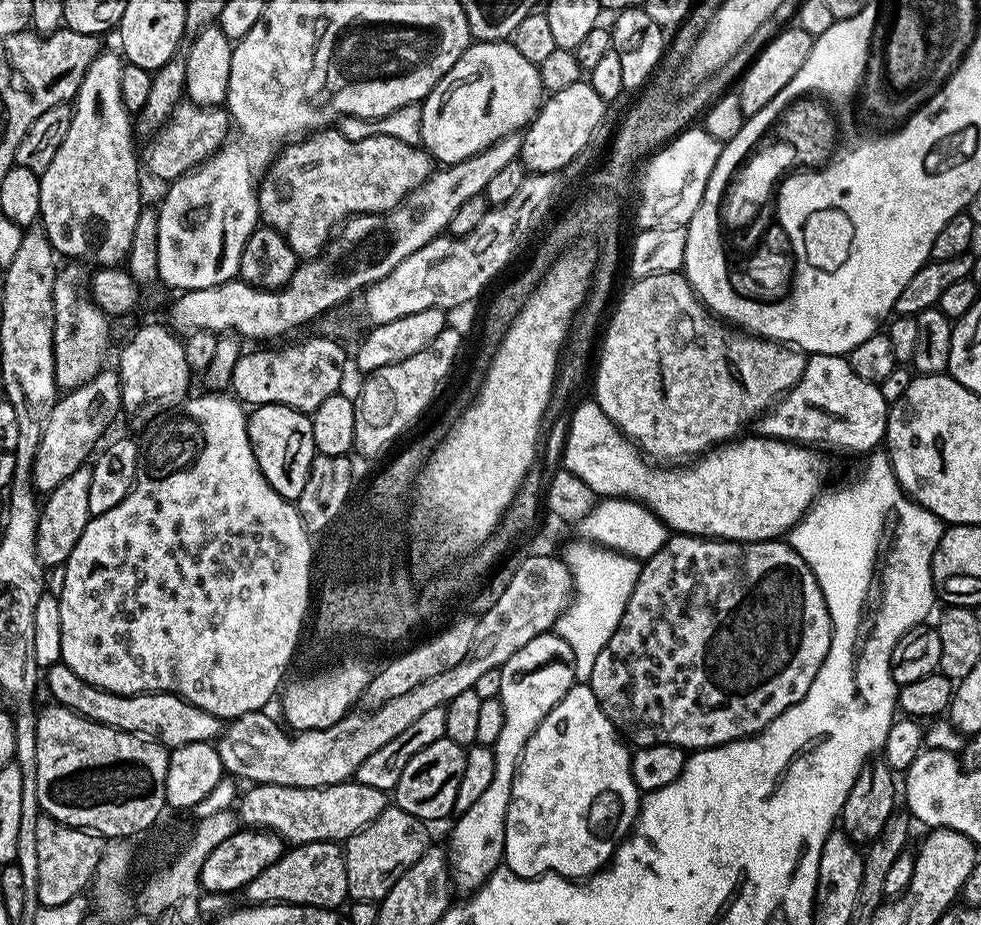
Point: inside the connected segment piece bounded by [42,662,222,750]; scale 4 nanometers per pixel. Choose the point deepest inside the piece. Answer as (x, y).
(163, 716)

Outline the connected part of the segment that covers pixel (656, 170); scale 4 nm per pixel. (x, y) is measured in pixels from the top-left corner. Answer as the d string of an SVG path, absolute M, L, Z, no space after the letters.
M693 126L675 136L660 151L653 152L643 165L644 177L640 180L640 201L636 204L636 220L640 223L639 227L646 229L687 226L690 218L694 218L694 210L698 210L702 202L702 194L706 194L706 182L710 182L710 174L718 162L721 147L721 141L715 140L703 127Z

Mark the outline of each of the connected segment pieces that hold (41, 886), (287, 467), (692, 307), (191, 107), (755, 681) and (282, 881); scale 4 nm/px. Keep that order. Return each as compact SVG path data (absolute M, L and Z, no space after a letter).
M39 815L35 827L35 845L38 854L38 898L41 908L60 906L70 898L81 895L84 887L93 883L96 867L102 858L105 837L82 828L58 822Z
M262 404L251 409L248 437L254 458L258 462L258 470L262 470L266 482L274 490L278 490L282 498L295 502L302 494L302 486L306 486L310 462L317 454L311 419L290 406Z
M680 272L654 274L641 280L633 279L631 283L632 285L624 293L622 293L623 291L619 293L618 299L611 309L610 319L602 332L602 342L604 338L604 345L601 346L600 344L598 348L598 354L600 350L600 365L597 366L596 364L594 368L594 376L596 372L596 396L594 396L594 403L608 415L610 422L617 424L621 432L633 444L637 445L641 452L651 457L653 461L680 462L683 461L680 460L683 456L696 458L725 442L737 439L745 431L743 428L752 419L753 423L757 418L763 416L777 400L785 396L802 378L802 374L806 370L808 356L801 349L781 344L779 340L766 340L763 336L753 336L743 330L737 330L735 327L729 326L725 321L713 316L697 300L695 292L688 284L688 280Z
M191 102L177 104L169 114L168 121L147 141L148 149L145 152L143 149L142 164L147 175L149 172L163 182L171 182L191 172L197 164L203 164L224 145L230 132L229 124L230 117L223 107L199 108Z
M672 534L654 555L641 563L634 594L630 594L630 602L626 602L626 610L618 622L618 630L614 630L610 642L602 646L602 654L598 654L597 660L594 661L594 670L587 683L594 690L598 706L602 706L606 718L610 718L621 737L627 738L633 745L673 744L685 750L716 748L719 744L728 744L731 740L745 740L747 736L756 735L770 722L774 722L778 714L797 704L806 694L806 690L810 690L810 682L814 682L830 650L831 641L832 619L822 590L810 566L791 544L779 539L741 542Z
M334 840L289 847L280 855L278 862L274 862L274 866L266 866L254 882L243 888L242 896L248 899L245 901L249 905L305 904L311 908L339 909L339 904L343 905L349 899L344 849Z

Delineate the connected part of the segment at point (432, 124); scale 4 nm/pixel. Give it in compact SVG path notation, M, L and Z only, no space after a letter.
M472 42L420 104L419 143L433 161L444 166L457 164L503 136L519 133L541 103L540 69L526 62L511 42Z

